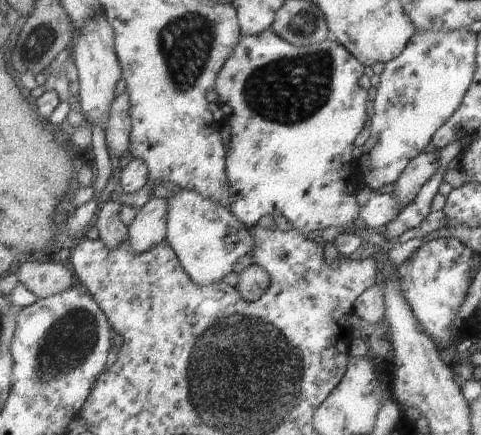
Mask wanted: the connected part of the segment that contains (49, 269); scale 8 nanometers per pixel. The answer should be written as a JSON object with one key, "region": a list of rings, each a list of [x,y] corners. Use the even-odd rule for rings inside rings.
{"region":[[[62,254],[47,263],[27,262],[22,259],[16,276],[39,299],[63,293],[73,285],[71,271],[63,267]]]}

